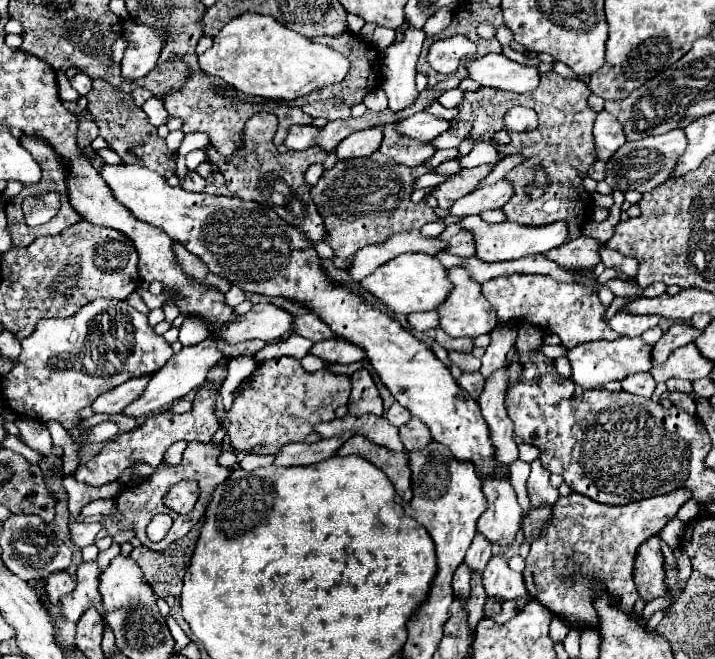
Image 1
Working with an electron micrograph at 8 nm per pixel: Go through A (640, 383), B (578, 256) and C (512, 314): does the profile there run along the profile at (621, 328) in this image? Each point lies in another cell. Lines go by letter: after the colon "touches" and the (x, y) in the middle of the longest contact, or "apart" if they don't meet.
A: apart
B: apart
C: touches (612, 329)

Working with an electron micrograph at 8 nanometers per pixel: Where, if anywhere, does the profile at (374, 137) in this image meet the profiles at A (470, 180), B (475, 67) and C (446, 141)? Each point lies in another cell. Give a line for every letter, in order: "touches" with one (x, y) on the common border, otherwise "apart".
A: apart
B: apart
C: apart

